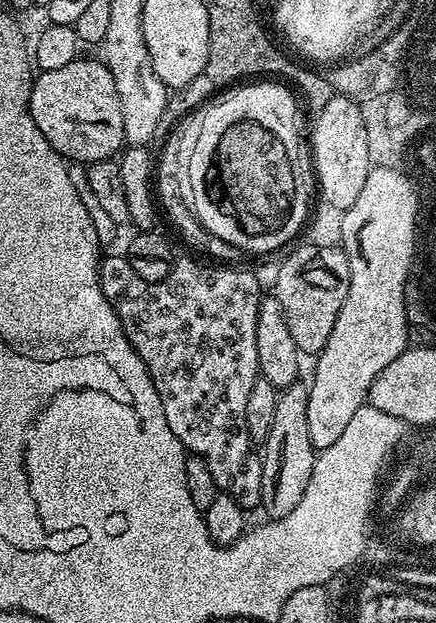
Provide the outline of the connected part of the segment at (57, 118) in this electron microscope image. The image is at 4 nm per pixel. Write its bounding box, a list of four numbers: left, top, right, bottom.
[28,57,125,165]

